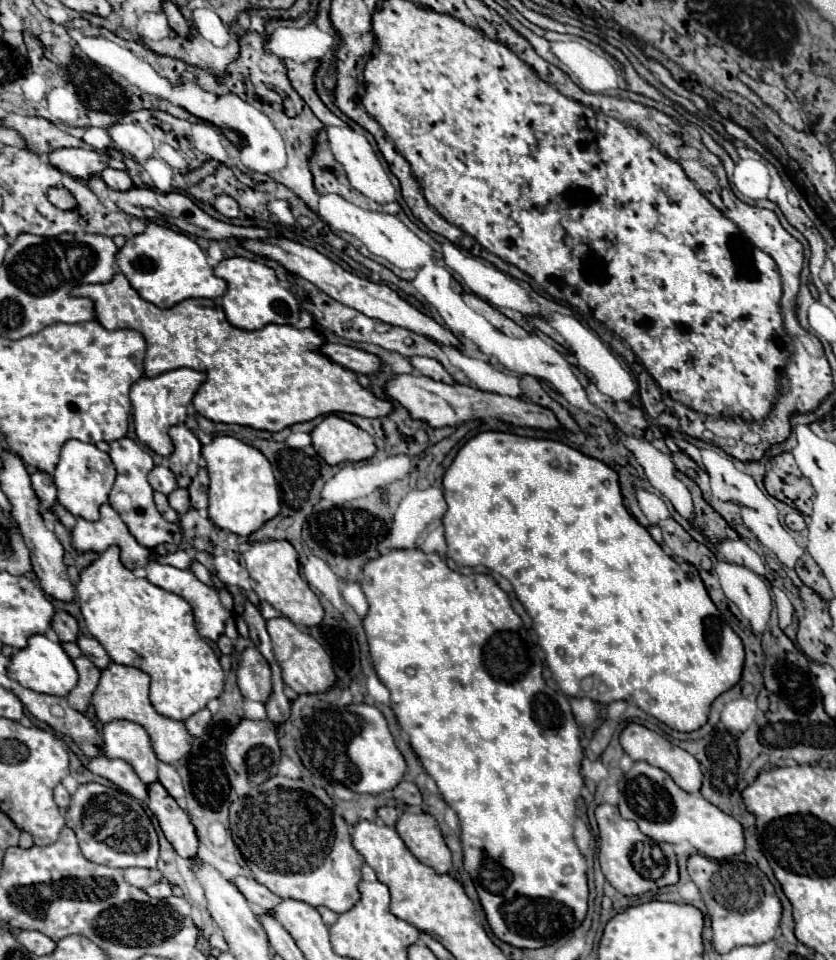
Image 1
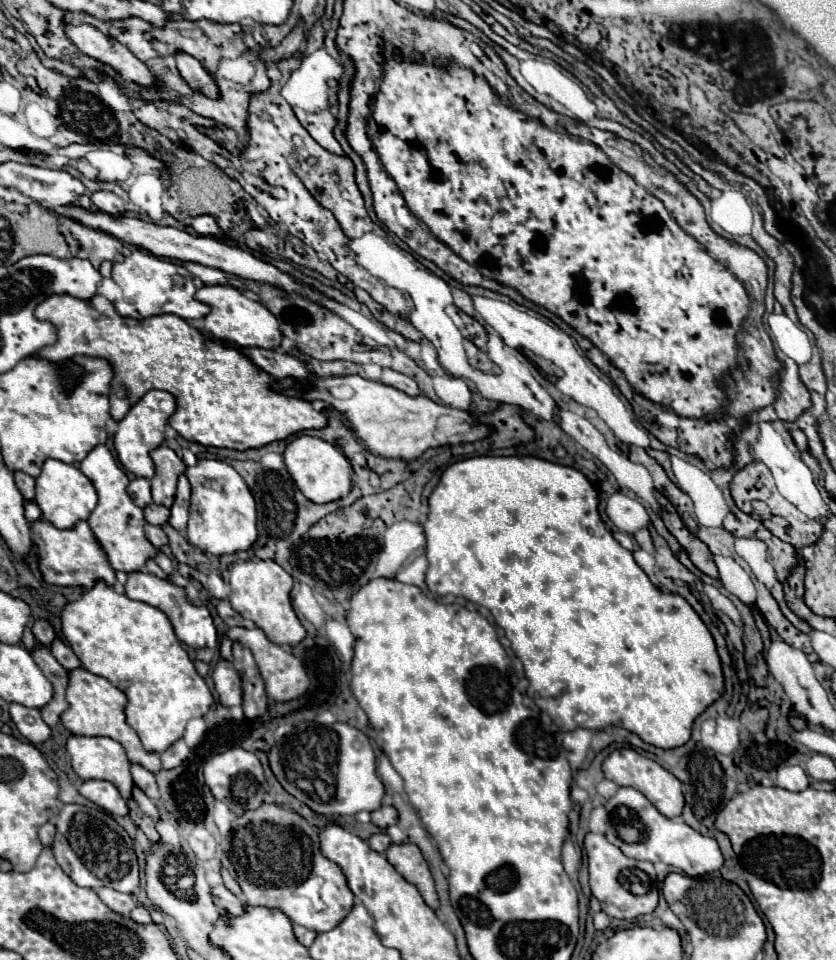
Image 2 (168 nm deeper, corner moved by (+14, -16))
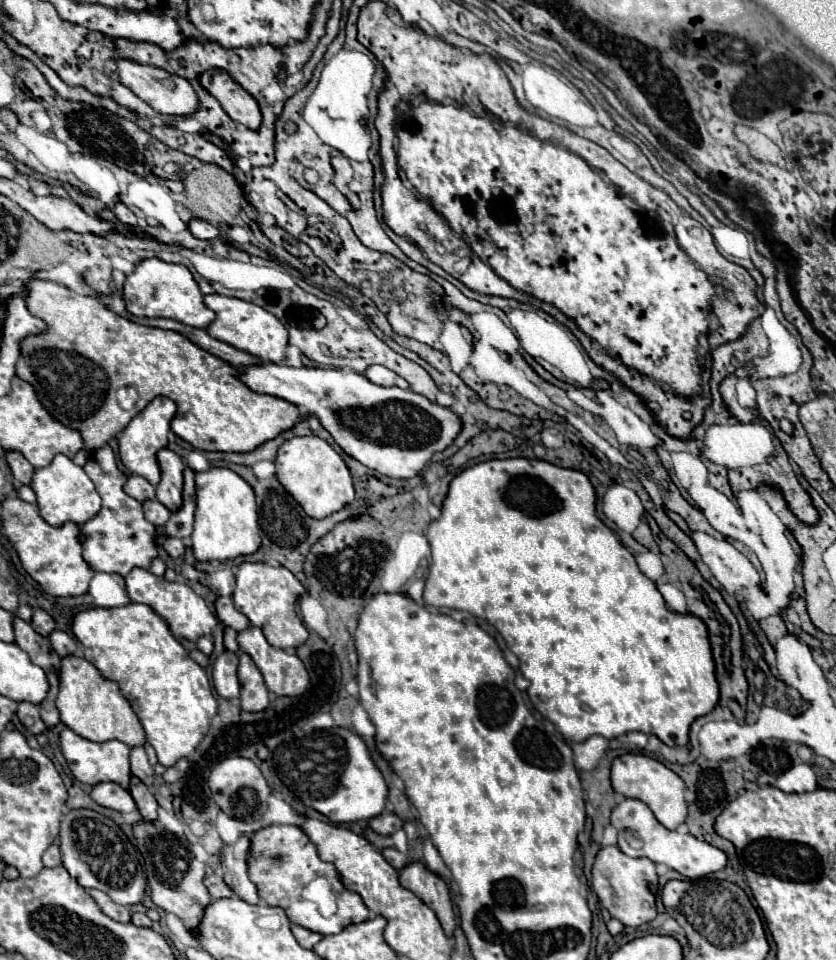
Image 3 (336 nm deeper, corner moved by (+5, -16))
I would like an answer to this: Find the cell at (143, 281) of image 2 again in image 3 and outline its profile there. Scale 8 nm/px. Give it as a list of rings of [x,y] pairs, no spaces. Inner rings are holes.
[[[145,258],[135,266],[133,274],[125,280],[123,300],[127,310],[137,318],[173,318],[193,328],[207,328],[215,318],[215,312],[205,306],[203,294],[189,268],[167,264],[159,258]]]

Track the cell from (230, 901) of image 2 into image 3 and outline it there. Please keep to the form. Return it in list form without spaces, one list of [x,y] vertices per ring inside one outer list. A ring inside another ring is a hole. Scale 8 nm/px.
[[[217,874],[207,876],[207,878],[205,878],[205,886],[207,886],[209,894],[211,894],[215,900],[219,900],[219,898],[231,898],[231,896],[233,896],[233,890],[231,890],[231,888],[223,882],[223,878],[217,876]]]

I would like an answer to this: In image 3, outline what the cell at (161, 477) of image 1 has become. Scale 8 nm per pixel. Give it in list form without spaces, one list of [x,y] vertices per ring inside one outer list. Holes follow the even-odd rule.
[[[129,476],[127,484],[125,484],[125,492],[129,496],[133,496],[135,500],[139,502],[145,502],[145,500],[155,500],[155,486],[149,484],[145,478],[141,476]]]

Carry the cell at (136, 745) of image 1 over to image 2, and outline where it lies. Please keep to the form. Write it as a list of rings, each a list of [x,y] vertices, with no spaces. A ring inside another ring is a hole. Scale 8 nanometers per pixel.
[[[70,736],[66,740],[66,750],[68,750],[68,756],[70,756],[72,770],[76,772],[78,778],[82,778],[82,780],[108,780],[120,790],[120,794],[124,798],[130,798],[132,786],[134,786],[134,780],[132,780],[132,774],[130,774],[130,760],[124,752],[124,748],[116,740]]]

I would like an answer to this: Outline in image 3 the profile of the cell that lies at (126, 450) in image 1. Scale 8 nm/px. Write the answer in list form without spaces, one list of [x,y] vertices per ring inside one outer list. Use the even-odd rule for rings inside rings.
[[[107,444],[97,448],[83,466],[83,470],[93,480],[99,496],[103,498],[99,514],[81,526],[83,556],[89,566],[97,572],[117,572],[121,576],[127,576],[133,568],[149,568],[151,560],[157,556],[155,526],[145,520],[141,502],[125,494],[123,486],[127,482],[127,476],[117,468],[117,460],[111,446]]]

